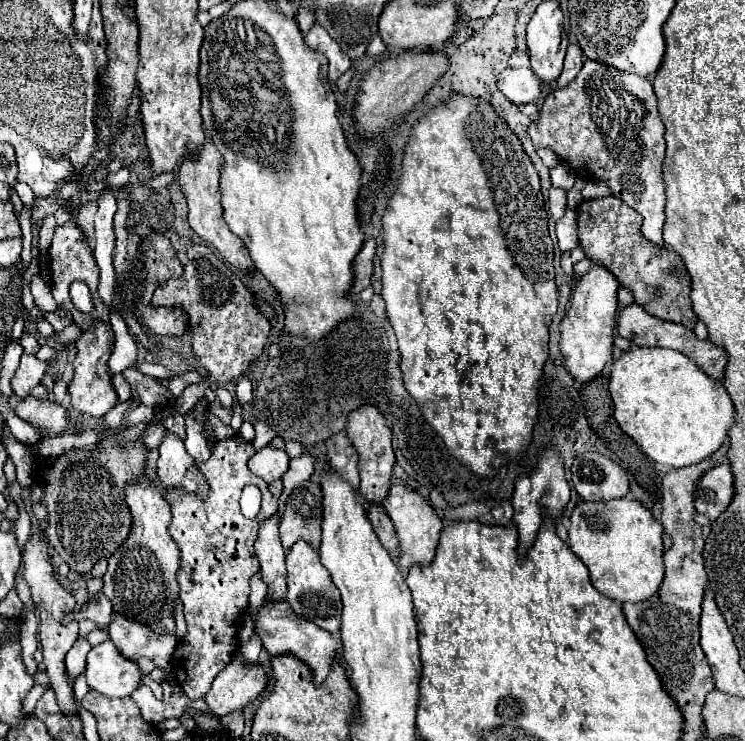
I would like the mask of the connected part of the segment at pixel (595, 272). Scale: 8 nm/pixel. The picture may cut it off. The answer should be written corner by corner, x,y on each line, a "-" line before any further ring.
592,265
590,271
586,275
582,275
580,283
576,283
574,291
572,291
572,299
570,299
570,309
566,311
566,317
560,323
560,351
564,355
564,369
574,377
574,381
578,383
588,383
594,377
598,377
602,373
602,369
612,361
612,343
614,343
614,317
616,317
616,309
618,309
618,293
620,283
616,281
614,275
610,275
606,269

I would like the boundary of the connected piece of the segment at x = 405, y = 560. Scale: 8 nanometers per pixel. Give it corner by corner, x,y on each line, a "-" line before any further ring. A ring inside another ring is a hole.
392,485
388,497
382,501
382,507
386,509
386,513
390,515
394,527
396,527
396,535
398,535
400,551
402,551
398,565
404,567
404,573
414,563
428,565
434,559
436,545
438,545
440,531
442,531
442,521
436,515
436,511
426,503
426,499
422,495
406,489
404,485

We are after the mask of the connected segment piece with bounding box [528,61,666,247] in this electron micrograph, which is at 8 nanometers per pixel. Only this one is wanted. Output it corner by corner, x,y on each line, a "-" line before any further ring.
586,61
578,77
564,89
554,89
542,103
538,121
532,121
528,135
534,147
548,147
556,151
574,173
582,179
600,179
610,189
612,195
622,199
628,207
642,215
642,235
656,247
664,247
662,229
664,229
664,181
662,181
662,161
664,161
664,123
658,115
656,95
650,79
618,71
594,61

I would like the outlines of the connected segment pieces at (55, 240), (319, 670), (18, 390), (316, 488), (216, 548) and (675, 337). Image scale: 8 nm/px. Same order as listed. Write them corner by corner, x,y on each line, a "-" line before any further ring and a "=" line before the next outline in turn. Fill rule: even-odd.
70,219
64,227
56,229
54,237
52,237
52,245
48,249
48,259
50,259
50,279
52,279
52,295
54,295
54,301
60,309
68,309
72,315
74,315
74,323
80,327
80,331
86,331
92,327
92,323
96,319
102,319
102,321
108,321
108,307
102,303
102,299
98,297
98,267
96,267
96,261
92,257
92,251
86,243
86,235
76,227
76,223
-
72,281
84,281
88,287
90,287
90,293
92,293
92,303
94,303
94,309
92,313
82,313
74,307
72,299
70,299
70,283
=
278,601
278,603
264,603
262,609
258,611
256,617
256,631
262,639
264,649
274,657
274,655
292,655
292,657
300,657
300,661
304,665
310,667
314,683
320,685
328,673
332,671
334,663
344,663
342,661
342,643
336,641
332,637
330,631
314,625
312,621
306,621
304,617
298,617
290,605
286,605
288,601
=
22,355
20,365
18,365
18,369
10,381
14,395
20,399
28,397
30,389
42,381
46,369
48,369
48,363
40,361
36,355
=
304,481
286,499
284,513
280,517
280,539
288,551
298,539
306,539
314,549
320,547
320,523
322,523
322,489
316,481
=
234,435
214,445
212,455
204,463
196,463
198,471
210,485
206,499
186,493
184,489
166,489
164,499
172,507
170,535
180,549
178,585
180,599
184,603
184,617
188,633
178,639
172,657
174,677
188,699
202,699
214,681
214,677
232,661
240,649
238,629
248,609
250,579
260,571
254,555
254,541
258,537
260,521
272,517
278,511
278,501
268,491
268,483
250,473
248,459
256,453
252,441
-
246,483
258,485
262,491
262,509
254,519
246,519
240,513
240,493
=
632,303
630,307
622,309
620,311
620,319
618,319
618,335
624,337
624,339
630,339
634,345
638,347
666,347
666,349
674,349
674,351
680,351
684,353
686,357
690,357
708,377
712,379
718,379
722,381
724,379
724,369
726,369
726,361
728,361
728,355
722,347
710,343
710,341
702,341
694,335
692,329
688,327
682,327
678,323
670,323
670,321
662,321
658,317
652,317
648,315
640,305

